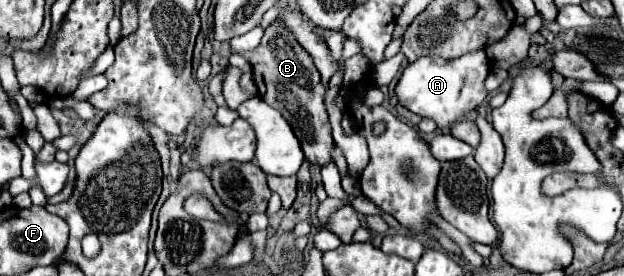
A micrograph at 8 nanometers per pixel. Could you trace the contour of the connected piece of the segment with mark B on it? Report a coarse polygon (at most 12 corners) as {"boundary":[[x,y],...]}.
{"boundary":[[282,22],[242,56],[306,160],[330,162],[326,90]]}

